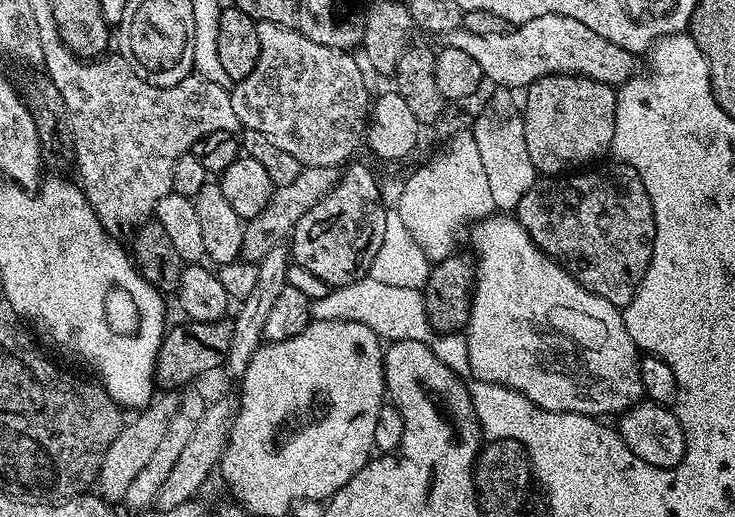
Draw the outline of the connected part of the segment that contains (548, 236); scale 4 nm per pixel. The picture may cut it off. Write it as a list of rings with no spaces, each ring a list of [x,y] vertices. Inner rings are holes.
[[[611,163],[604,164],[593,172],[576,170],[571,174],[549,175],[547,178],[537,179],[517,202],[514,215],[545,256],[559,258],[582,287],[623,310],[631,305],[634,294],[640,289],[640,283],[648,273],[656,237],[656,219],[650,194],[646,194],[646,186],[641,182],[638,170],[634,170],[634,166],[629,164]]]

